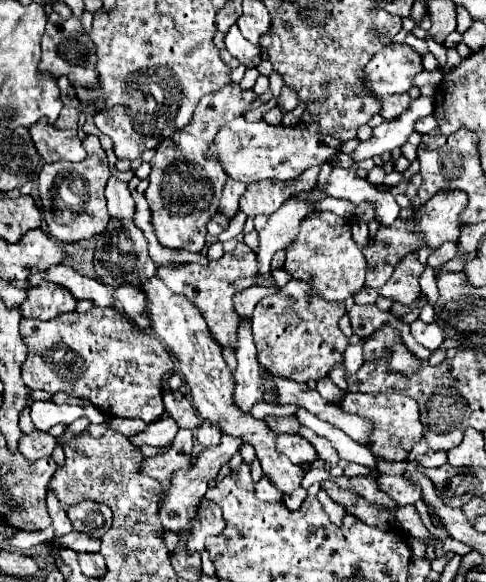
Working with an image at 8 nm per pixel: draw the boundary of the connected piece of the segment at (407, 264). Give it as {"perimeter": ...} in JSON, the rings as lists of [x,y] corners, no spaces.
{"perimeter":[[[417,252],[407,254],[397,264],[397,270],[389,278],[389,282],[379,288],[379,294],[395,300],[399,304],[411,306],[421,296],[419,278],[421,278],[423,270],[425,270],[425,266],[417,260]]]}

